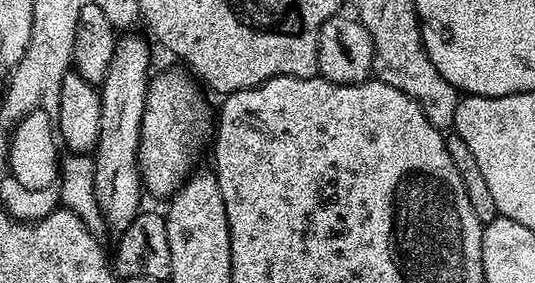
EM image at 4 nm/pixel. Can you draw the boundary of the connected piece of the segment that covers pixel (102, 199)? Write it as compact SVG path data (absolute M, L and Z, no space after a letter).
M128 32L115 39L112 59L104 81L99 87L102 128L94 151L96 164L94 190L100 211L104 214L105 223L109 227L112 225L113 231L116 232L125 230L142 210L140 206L140 190L142 194L140 129L150 81L148 65L152 62L152 54L148 51L149 39L145 38L139 38L136 32Z

